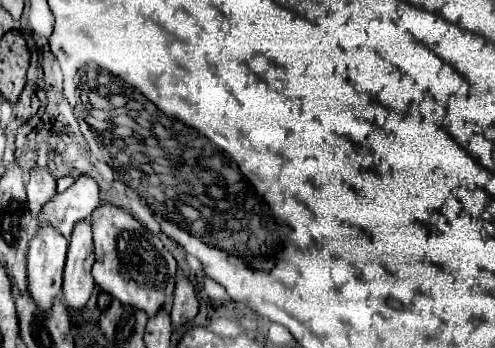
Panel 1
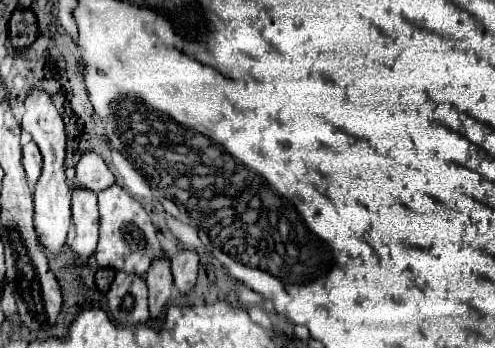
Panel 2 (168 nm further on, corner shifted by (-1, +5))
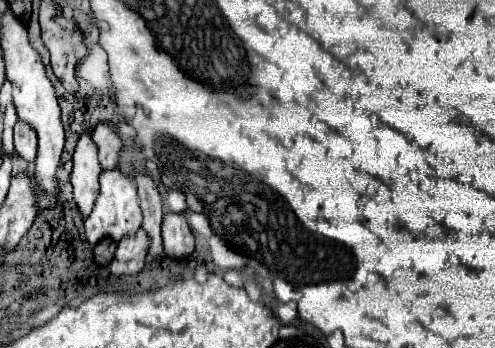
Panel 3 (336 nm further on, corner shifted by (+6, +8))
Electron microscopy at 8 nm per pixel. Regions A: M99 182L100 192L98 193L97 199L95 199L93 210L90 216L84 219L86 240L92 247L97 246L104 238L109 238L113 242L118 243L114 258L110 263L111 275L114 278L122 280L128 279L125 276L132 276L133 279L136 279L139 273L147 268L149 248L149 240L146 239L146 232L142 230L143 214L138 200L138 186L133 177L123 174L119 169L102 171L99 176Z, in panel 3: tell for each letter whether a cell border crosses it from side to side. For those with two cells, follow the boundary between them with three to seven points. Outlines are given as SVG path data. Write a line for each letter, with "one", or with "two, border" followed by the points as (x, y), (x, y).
A: two, border (141, 229), (132, 237), (124, 237), (118, 243)

